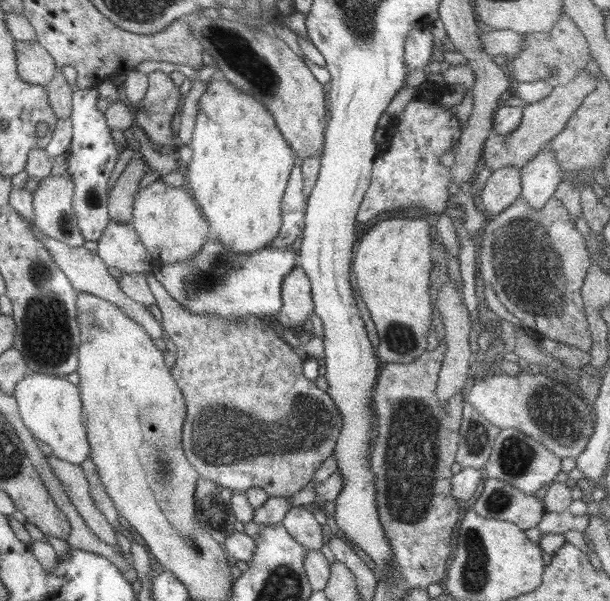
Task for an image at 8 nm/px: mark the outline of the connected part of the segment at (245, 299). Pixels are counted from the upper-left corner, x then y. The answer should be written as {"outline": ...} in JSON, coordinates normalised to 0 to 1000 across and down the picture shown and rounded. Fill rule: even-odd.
{"outline":[[[346,393],[330,416],[307,433],[256,443],[249,454],[270,483],[315,521],[339,517],[364,531],[395,531],[416,524],[438,534],[461,516],[461,474],[469,456],[489,439],[487,421],[480,411],[436,411],[395,423],[375,416]]]}

